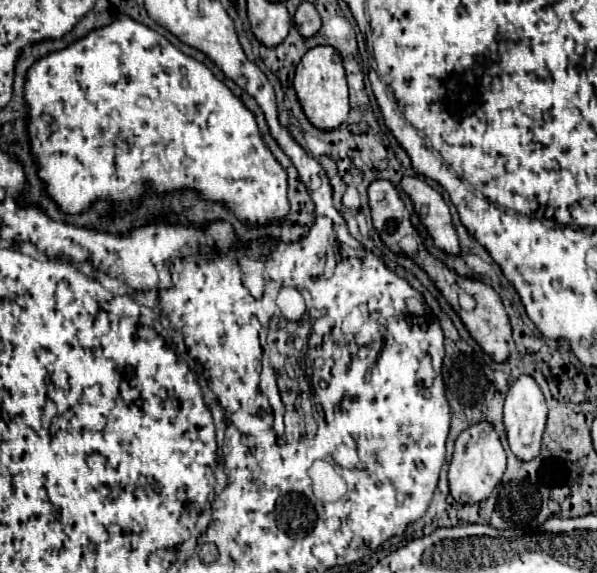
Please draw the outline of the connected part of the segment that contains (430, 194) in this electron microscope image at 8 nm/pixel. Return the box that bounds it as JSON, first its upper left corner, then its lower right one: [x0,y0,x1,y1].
[400,177,460,255]

